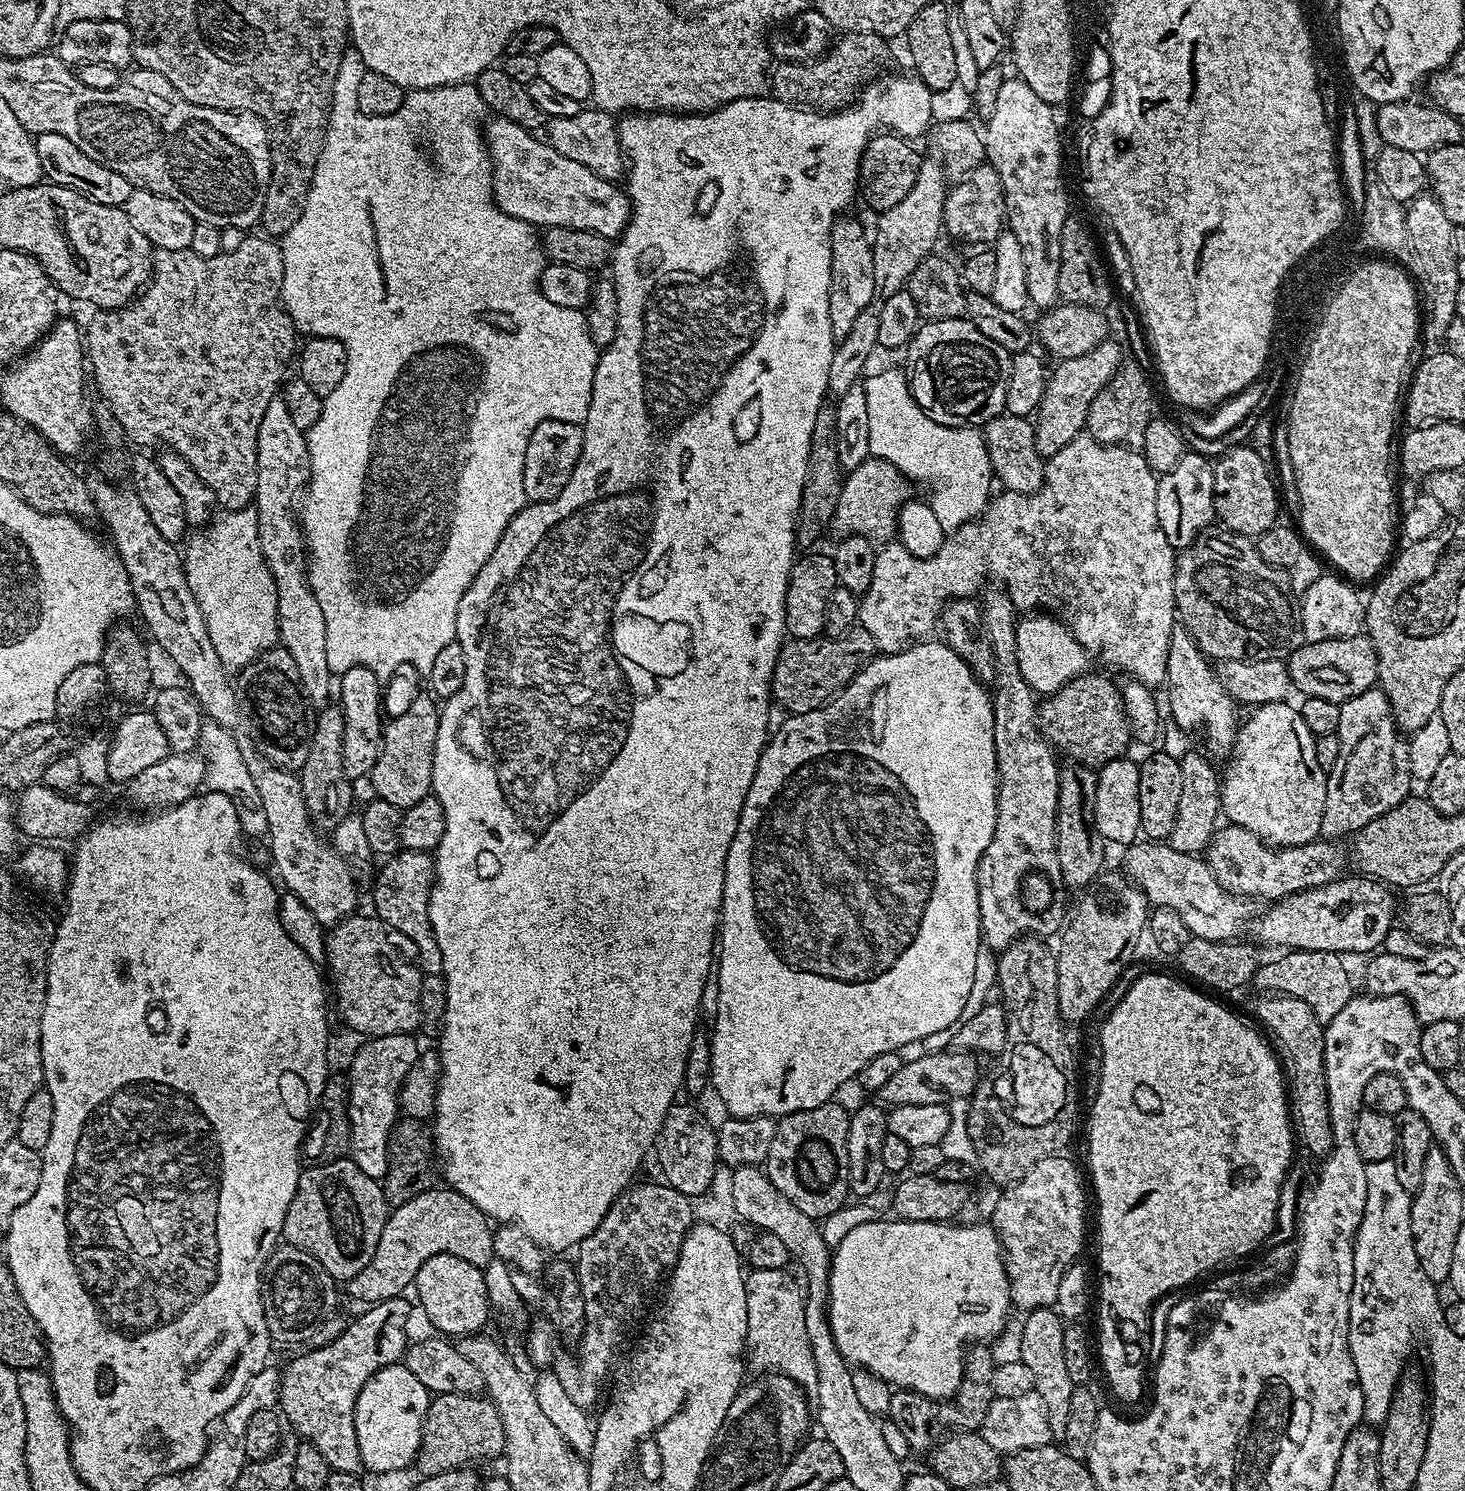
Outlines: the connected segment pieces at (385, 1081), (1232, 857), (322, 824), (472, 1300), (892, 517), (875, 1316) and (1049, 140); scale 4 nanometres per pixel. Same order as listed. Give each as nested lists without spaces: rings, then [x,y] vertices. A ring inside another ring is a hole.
[[[386,1034],[385,1036],[373,1036],[363,1041],[364,1045],[352,1056],[352,1065],[346,1069],[348,1078],[348,1117],[350,1118],[350,1134],[352,1146],[350,1158],[370,1178],[383,1181],[388,1169],[388,1139],[390,1130],[396,1125],[400,1112],[400,1087],[410,1074],[410,1066],[420,1057],[421,1045],[416,1045],[417,1037],[412,1034]]]
[[[1372,687],[1369,691],[1364,691],[1362,694],[1356,695],[1352,699],[1348,699],[1340,705],[1339,710],[1339,730],[1337,732],[1339,738],[1339,756],[1334,764],[1333,768],[1327,773],[1327,794],[1325,799],[1325,809],[1322,812],[1322,826],[1320,827],[1320,833],[1324,838],[1317,838],[1311,840],[1309,844],[1289,844],[1287,846],[1273,846],[1265,841],[1262,841],[1256,837],[1253,832],[1246,830],[1245,828],[1239,828],[1237,824],[1225,823],[1223,826],[1217,827],[1214,835],[1212,835],[1212,841],[1206,849],[1206,859],[1210,870],[1214,874],[1214,878],[1218,878],[1218,882],[1227,892],[1232,892],[1235,896],[1242,896],[1245,898],[1253,898],[1252,896],[1258,896],[1262,900],[1268,900],[1264,902],[1275,902],[1282,899],[1284,896],[1289,896],[1295,892],[1305,892],[1311,888],[1317,888],[1318,886],[1326,886],[1330,882],[1341,879],[1345,875],[1344,872],[1344,860],[1346,864],[1346,852],[1339,848],[1336,844],[1331,844],[1330,841],[1324,840],[1328,838],[1338,838],[1340,836],[1347,837],[1348,835],[1358,832],[1362,826],[1368,825],[1376,817],[1384,816],[1385,812],[1393,809],[1399,802],[1405,800],[1408,795],[1411,795],[1414,781],[1412,779],[1412,771],[1410,770],[1409,762],[1409,748],[1407,739],[1400,732],[1396,725],[1396,720],[1392,718],[1392,707],[1389,704],[1389,700],[1386,698],[1383,691],[1377,687]]]
[[[339,706],[321,708],[315,713],[312,726],[312,745],[306,754],[306,762],[298,770],[302,794],[306,798],[306,810],[313,824],[321,830],[336,828],[354,807],[352,781],[342,766],[342,734],[344,715]]]
[[[448,1253],[436,1254],[423,1262],[414,1281],[414,1291],[420,1299],[425,1318],[440,1331],[437,1333],[448,1338],[459,1338],[475,1336],[483,1329],[480,1327],[487,1322],[490,1313],[484,1271]]]
[[[875,458],[863,460],[856,469],[843,477],[840,486],[840,497],[836,503],[836,513],[832,516],[831,531],[836,531],[837,537],[840,538],[863,536],[869,542],[875,542],[875,540],[880,540],[879,542],[891,541],[895,537],[892,535],[897,535],[898,532],[900,509],[910,500],[908,486],[910,486],[909,478],[898,471],[890,462]]]
[[[877,1218],[865,1225],[857,1226],[843,1238],[832,1252],[832,1268],[829,1270],[828,1324],[834,1342],[844,1360],[857,1369],[872,1372],[885,1384],[896,1390],[907,1390],[922,1394],[933,1402],[948,1402],[956,1395],[964,1373],[964,1353],[966,1346],[973,1342],[992,1342],[1009,1323],[1008,1308],[1013,1307],[1010,1294],[1008,1271],[1004,1265],[1004,1253],[1000,1246],[1000,1237],[996,1235],[991,1223],[956,1224],[960,1222],[914,1222],[913,1220],[883,1220]]]
[[[1006,78],[1002,90],[998,90],[998,102],[994,114],[987,117],[988,129],[983,129],[987,163],[998,174],[1004,187],[1004,211],[1007,227],[1014,234],[1018,246],[1022,246],[1022,258],[1026,264],[1026,290],[1031,307],[1047,310],[1057,303],[1058,270],[1060,269],[1060,235],[1062,226],[1070,218],[1068,192],[1064,189],[1064,172],[1060,169],[1060,128],[1056,125],[1053,105],[1042,102],[1030,86],[1019,78]]]

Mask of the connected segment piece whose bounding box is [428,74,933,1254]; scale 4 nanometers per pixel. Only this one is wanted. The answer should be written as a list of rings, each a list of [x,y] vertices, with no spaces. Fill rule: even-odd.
[[[909,74],[909,76],[892,76],[892,77],[890,77],[890,78],[889,78],[889,80],[880,80],[880,81],[878,81],[878,82],[877,82],[877,84],[872,84],[872,85],[870,85],[870,86],[869,86],[869,88],[868,88],[868,89],[866,89],[866,88],[867,88],[867,87],[865,87],[865,88],[864,88],[864,89],[863,89],[863,91],[861,91],[861,92],[860,92],[860,93],[859,93],[859,96],[858,96],[858,99],[857,99],[857,100],[856,100],[856,101],[855,101],[855,103],[853,103],[853,104],[852,104],[852,105],[851,105],[851,106],[848,106],[848,107],[845,107],[845,108],[844,108],[844,109],[843,109],[843,110],[837,110],[837,111],[835,111],[835,112],[822,112],[822,111],[819,111],[819,110],[813,110],[813,109],[810,109],[810,108],[805,108],[805,107],[803,107],[803,106],[797,106],[797,105],[795,105],[795,104],[784,104],[784,103],[783,103],[783,102],[782,102],[782,101],[780,101],[780,100],[777,100],[777,99],[775,99],[775,98],[769,98],[769,97],[768,97],[768,96],[767,96],[767,95],[764,95],[764,94],[761,94],[761,95],[759,95],[759,96],[747,96],[747,97],[746,97],[746,98],[742,98],[742,99],[741,99],[741,100],[735,100],[735,101],[734,101],[734,102],[730,102],[730,103],[729,103],[729,104],[723,104],[723,105],[722,105],[722,106],[721,106],[721,108],[714,108],[714,109],[712,109],[712,111],[711,111],[711,112],[693,112],[693,113],[691,113],[691,114],[681,114],[681,113],[680,113],[680,112],[679,112],[679,111],[676,111],[676,110],[673,110],[673,112],[664,112],[664,111],[665,111],[665,110],[656,110],[656,111],[653,111],[653,112],[652,112],[652,113],[651,113],[651,114],[648,114],[648,115],[652,115],[652,116],[632,116],[632,115],[636,115],[636,114],[628,114],[628,115],[625,115],[625,116],[624,116],[624,117],[623,117],[623,119],[624,119],[624,118],[625,118],[625,120],[624,120],[624,121],[623,121],[623,120],[622,120],[622,119],[621,119],[621,120],[620,120],[620,121],[619,121],[619,124],[618,124],[618,135],[619,135],[619,138],[620,138],[620,151],[621,151],[621,152],[623,152],[623,153],[624,153],[624,159],[625,159],[625,161],[626,161],[626,181],[627,181],[627,180],[628,180],[628,186],[627,186],[627,185],[626,185],[626,195],[627,195],[627,197],[628,197],[628,199],[629,199],[629,201],[630,201],[630,203],[631,203],[631,205],[632,205],[632,215],[631,215],[631,216],[629,216],[629,218],[628,218],[628,225],[626,225],[626,227],[625,227],[625,228],[624,228],[624,231],[623,231],[623,233],[622,233],[622,235],[621,235],[621,236],[620,236],[620,237],[619,237],[619,239],[617,239],[617,240],[616,240],[616,241],[615,241],[615,244],[614,244],[614,247],[613,247],[613,248],[612,248],[612,249],[611,249],[611,252],[610,252],[610,269],[611,269],[611,268],[612,268],[612,276],[611,276],[611,275],[610,275],[610,280],[611,280],[611,283],[612,283],[612,284],[613,284],[613,285],[614,285],[614,287],[615,287],[615,289],[616,289],[616,305],[617,305],[617,306],[618,306],[618,322],[617,322],[617,323],[616,323],[616,333],[615,333],[615,334],[614,334],[614,340],[613,340],[613,341],[612,341],[612,342],[610,342],[610,343],[609,343],[609,344],[608,344],[608,346],[607,346],[607,348],[605,348],[605,349],[603,349],[603,351],[601,351],[601,352],[600,352],[600,353],[599,353],[599,356],[598,356],[598,359],[597,359],[597,361],[596,361],[596,369],[595,369],[595,370],[594,370],[594,382],[593,382],[593,386],[592,386],[592,393],[591,393],[591,394],[590,394],[590,402],[589,402],[589,406],[588,406],[588,413],[587,413],[587,414],[586,414],[586,418],[585,418],[585,419],[584,419],[584,421],[583,421],[583,422],[582,422],[582,427],[583,427],[583,429],[584,429],[584,441],[583,441],[583,442],[582,442],[582,454],[581,454],[581,455],[580,455],[580,457],[579,457],[579,458],[578,458],[578,462],[577,462],[577,463],[576,463],[576,465],[575,465],[575,466],[574,466],[574,470],[573,470],[573,471],[572,471],[572,473],[571,473],[571,474],[570,474],[570,478],[569,478],[569,479],[568,479],[568,481],[567,481],[567,482],[566,482],[566,486],[562,486],[562,490],[561,490],[561,491],[560,491],[560,493],[559,493],[559,494],[557,494],[557,495],[556,495],[556,496],[555,496],[555,497],[554,497],[554,498],[553,498],[553,499],[552,499],[552,500],[538,500],[538,501],[535,501],[535,502],[532,502],[532,503],[529,503],[529,504],[528,504],[528,505],[527,505],[527,506],[526,506],[526,507],[524,507],[524,508],[523,508],[523,509],[522,509],[522,511],[520,511],[520,512],[519,512],[519,514],[518,514],[518,515],[517,515],[517,516],[515,516],[515,518],[513,518],[513,520],[512,520],[512,521],[511,521],[511,522],[510,522],[510,523],[508,523],[508,525],[507,525],[507,526],[506,526],[506,528],[505,528],[505,530],[504,530],[504,533],[503,533],[503,534],[502,534],[502,536],[501,536],[501,538],[500,538],[500,541],[499,541],[499,542],[498,542],[498,546],[497,546],[497,547],[496,547],[496,549],[495,549],[495,550],[494,550],[494,554],[490,554],[490,558],[489,558],[489,559],[488,559],[488,561],[487,561],[487,562],[485,562],[485,564],[484,564],[484,565],[483,565],[483,566],[482,566],[482,570],[478,570],[478,574],[477,574],[477,575],[476,575],[476,577],[475,577],[475,578],[474,578],[474,580],[473,580],[473,581],[472,581],[472,582],[470,582],[470,586],[469,586],[469,587],[468,587],[468,589],[467,589],[467,590],[466,590],[466,591],[464,591],[464,593],[463,593],[463,594],[462,594],[462,602],[458,602],[458,618],[457,618],[457,619],[456,619],[456,638],[455,638],[455,643],[458,643],[458,644],[460,644],[460,645],[461,645],[461,646],[462,646],[462,654],[466,654],[466,682],[462,682],[462,690],[458,690],[458,694],[454,694],[454,695],[453,695],[453,696],[452,696],[452,697],[451,697],[451,698],[450,698],[450,699],[449,699],[449,700],[446,700],[446,701],[443,701],[443,704],[442,704],[442,707],[441,707],[441,708],[440,708],[440,725],[439,725],[439,726],[438,726],[438,738],[437,738],[437,739],[436,739],[436,749],[435,749],[435,750],[434,750],[434,766],[433,766],[433,767],[432,767],[432,791],[431,791],[431,795],[433,795],[433,796],[436,796],[436,797],[437,797],[437,798],[438,798],[438,802],[442,802],[442,814],[446,814],[446,834],[442,834],[442,842],[441,842],[441,843],[440,843],[440,845],[439,845],[439,846],[437,846],[437,847],[436,847],[436,850],[435,850],[435,853],[434,853],[434,859],[435,859],[435,861],[436,861],[436,874],[435,874],[435,877],[434,877],[434,883],[433,883],[433,886],[432,886],[432,889],[431,889],[431,890],[430,890],[430,902],[429,902],[429,903],[428,903],[428,913],[429,913],[429,914],[430,914],[430,926],[431,926],[431,927],[432,927],[432,929],[433,929],[433,930],[434,930],[434,938],[435,938],[435,939],[436,939],[436,941],[437,941],[437,942],[438,942],[438,950],[442,950],[442,954],[443,954],[443,955],[444,955],[444,970],[443,970],[443,973],[442,973],[442,975],[443,975],[443,977],[444,977],[444,980],[445,980],[445,986],[446,986],[446,1014],[445,1014],[445,1015],[444,1015],[444,1023],[443,1023],[443,1025],[442,1025],[442,1027],[441,1027],[441,1029],[440,1029],[440,1035],[439,1035],[439,1037],[438,1037],[438,1043],[440,1043],[440,1048],[439,1048],[439,1047],[438,1047],[438,1055],[439,1055],[439,1057],[440,1057],[440,1089],[439,1089],[439,1090],[438,1090],[438,1091],[436,1091],[436,1111],[435,1111],[435,1113],[434,1113],[434,1148],[435,1148],[435,1151],[436,1151],[436,1152],[437,1152],[437,1153],[438,1153],[438,1160],[439,1160],[439,1163],[440,1163],[440,1160],[441,1160],[441,1162],[442,1162],[442,1163],[444,1163],[444,1176],[445,1176],[445,1178],[446,1178],[446,1179],[448,1179],[448,1180],[445,1180],[445,1181],[446,1181],[446,1184],[447,1184],[447,1187],[449,1187],[449,1188],[451,1188],[451,1189],[452,1189],[452,1190],[454,1190],[454,1191],[457,1191],[457,1192],[458,1192],[458,1194],[462,1194],[462,1195],[464,1195],[464,1196],[465,1196],[465,1197],[466,1197],[466,1198],[468,1198],[468,1199],[469,1199],[469,1200],[470,1200],[470,1202],[472,1202],[472,1203],[473,1203],[473,1204],[474,1204],[474,1206],[476,1206],[476,1207],[477,1207],[477,1208],[478,1208],[478,1210],[480,1210],[480,1211],[482,1211],[482,1212],[484,1212],[484,1213],[485,1213],[485,1215],[486,1215],[486,1216],[487,1216],[487,1217],[488,1217],[488,1219],[489,1219],[489,1220],[490,1220],[490,1221],[492,1221],[492,1222],[515,1222],[515,1223],[516,1223],[516,1224],[517,1224],[517,1225],[518,1225],[518,1227],[520,1227],[520,1229],[521,1229],[521,1230],[523,1230],[523,1232],[525,1232],[525,1234],[526,1234],[526,1235],[528,1235],[528,1236],[529,1236],[529,1238],[531,1238],[531,1239],[532,1239],[532,1241],[534,1241],[534,1243],[536,1243],[536,1245],[537,1245],[537,1246],[539,1246],[539,1248],[543,1248],[543,1249],[545,1249],[545,1250],[547,1250],[547,1251],[548,1251],[548,1252],[549,1252],[549,1253],[552,1253],[552,1254],[564,1254],[564,1253],[567,1253],[567,1252],[564,1252],[564,1251],[566,1251],[566,1250],[567,1250],[567,1248],[572,1248],[572,1249],[575,1249],[575,1248],[576,1248],[576,1247],[577,1247],[577,1246],[579,1246],[579,1245],[580,1245],[580,1243],[582,1243],[582,1242],[583,1242],[583,1240],[584,1240],[584,1239],[586,1239],[586,1237],[588,1237],[588,1236],[589,1236],[589,1235],[590,1235],[590,1234],[594,1234],[594,1230],[598,1230],[598,1222],[602,1222],[602,1218],[606,1218],[606,1210],[610,1210],[610,1206],[611,1206],[611,1205],[612,1205],[612,1204],[613,1204],[613,1202],[614,1202],[614,1201],[616,1201],[616,1200],[617,1200],[617,1198],[618,1198],[618,1197],[620,1197],[620,1196],[621,1196],[621,1195],[622,1195],[622,1194],[623,1194],[623,1192],[624,1192],[624,1189],[625,1189],[625,1188],[627,1188],[627,1187],[629,1187],[629,1185],[631,1185],[631,1184],[632,1184],[632,1183],[633,1183],[633,1180],[634,1180],[634,1177],[632,1177],[632,1175],[634,1175],[634,1174],[635,1174],[635,1172],[636,1172],[636,1171],[638,1171],[638,1170],[639,1170],[639,1168],[640,1168],[640,1163],[642,1163],[642,1162],[643,1162],[643,1160],[644,1160],[644,1155],[646,1155],[646,1154],[647,1154],[647,1152],[648,1152],[648,1155],[649,1155],[649,1153],[651,1153],[651,1152],[652,1152],[652,1151],[653,1151],[653,1148],[654,1148],[654,1145],[655,1145],[655,1142],[656,1142],[656,1135],[658,1135],[658,1134],[659,1134],[659,1132],[660,1132],[660,1127],[661,1127],[661,1126],[662,1126],[662,1122],[663,1122],[663,1121],[664,1121],[664,1119],[665,1119],[665,1118],[666,1118],[666,1114],[667,1114],[667,1113],[668,1113],[668,1111],[670,1111],[670,1109],[672,1109],[672,1105],[673,1105],[673,1104],[675,1104],[675,1103],[677,1103],[677,1100],[678,1100],[678,1097],[679,1097],[679,1096],[676,1096],[676,1095],[678,1095],[678,1094],[679,1094],[679,1092],[680,1092],[680,1083],[682,1083],[682,1082],[684,1082],[684,1083],[685,1083],[685,1080],[686,1080],[686,1077],[685,1077],[685,1074],[684,1074],[684,1071],[685,1071],[685,1070],[686,1070],[686,1062],[687,1062],[687,1061],[688,1061],[688,1060],[689,1060],[689,1059],[690,1059],[690,1053],[691,1053],[691,1052],[688,1052],[688,1051],[690,1051],[690,1050],[691,1050],[691,1048],[692,1048],[692,1039],[694,1039],[694,1038],[695,1038],[695,1036],[696,1036],[696,1019],[698,1019],[698,1018],[699,1018],[699,1016],[700,1016],[700,1003],[702,1003],[702,1002],[703,1002],[703,1000],[704,1000],[704,987],[706,987],[706,986],[707,986],[707,984],[708,984],[708,987],[709,987],[709,984],[710,984],[710,976],[709,976],[709,980],[708,980],[708,971],[710,971],[710,970],[711,970],[711,968],[712,968],[712,971],[713,971],[713,968],[714,968],[714,949],[715,949],[715,948],[716,948],[716,947],[717,947],[717,944],[718,944],[718,925],[719,925],[719,922],[720,922],[720,907],[721,907],[721,906],[722,906],[722,898],[723,898],[723,897],[724,897],[724,871],[725,871],[725,870],[726,870],[726,858],[727,858],[727,857],[728,857],[728,851],[729,851],[729,850],[730,850],[730,842],[734,842],[734,834],[735,834],[735,833],[736,833],[736,831],[737,831],[737,830],[738,830],[738,822],[739,822],[739,821],[740,821],[740,815],[741,815],[741,814],[742,814],[742,806],[743,806],[743,805],[744,805],[744,799],[745,799],[745,798],[746,798],[746,794],[747,794],[747,793],[748,793],[748,791],[749,791],[749,790],[750,790],[750,782],[754,782],[754,774],[755,774],[755,773],[756,773],[756,771],[757,771],[757,770],[758,770],[758,762],[759,762],[759,761],[760,761],[760,756],[761,756],[761,754],[763,754],[763,752],[764,752],[764,745],[765,745],[765,744],[767,744],[767,743],[768,743],[768,741],[769,741],[769,739],[770,739],[770,733],[769,733],[769,730],[768,730],[768,710],[769,710],[769,707],[770,707],[770,695],[771,695],[771,693],[772,693],[772,671],[773,671],[773,670],[774,670],[774,666],[775,666],[775,665],[776,665],[776,659],[777,659],[777,658],[778,658],[778,654],[779,654],[779,653],[780,653],[780,650],[781,650],[781,647],[782,647],[782,645],[783,645],[783,644],[784,644],[784,643],[785,643],[785,640],[786,640],[786,629],[785,629],[785,627],[784,627],[784,602],[785,602],[785,596],[786,596],[786,590],[787,590],[787,589],[788,589],[788,578],[789,578],[789,576],[790,576],[790,570],[791,570],[791,569],[792,569],[792,565],[793,565],[793,563],[794,563],[794,555],[793,555],[793,556],[792,556],[792,554],[793,554],[793,552],[794,552],[794,550],[796,550],[796,543],[795,543],[795,529],[796,529],[796,514],[797,514],[797,510],[798,510],[798,509],[799,509],[799,508],[800,508],[800,498],[801,498],[801,496],[802,496],[802,486],[803,486],[803,485],[804,485],[804,479],[805,479],[805,478],[806,478],[806,474],[807,474],[807,473],[808,473],[808,455],[809,455],[809,454],[810,454],[810,446],[811,446],[811,445],[812,445],[812,435],[813,435],[813,434],[814,434],[814,422],[815,422],[815,421],[816,421],[816,419],[817,419],[817,418],[818,418],[818,414],[819,414],[819,413],[820,413],[820,410],[821,410],[821,408],[823,408],[823,407],[825,407],[825,404],[826,404],[826,400],[824,400],[824,396],[825,396],[825,397],[826,397],[826,393],[827,393],[827,392],[828,392],[828,375],[829,375],[829,374],[830,374],[830,358],[831,358],[831,357],[832,357],[832,354],[833,354],[833,351],[834,351],[834,341],[833,341],[833,339],[832,339],[832,331],[831,331],[831,330],[830,330],[830,320],[829,320],[829,306],[828,306],[828,303],[829,303],[829,302],[830,302],[830,270],[831,270],[831,269],[832,269],[832,225],[833,225],[833,224],[835,224],[835,223],[836,223],[836,221],[837,221],[837,219],[838,219],[838,217],[839,217],[839,216],[840,216],[840,215],[841,215],[841,213],[843,213],[843,212],[840,212],[840,211],[842,211],[842,210],[843,210],[843,208],[844,208],[844,207],[846,207],[846,206],[847,206],[847,204],[848,204],[848,203],[850,203],[850,202],[851,202],[851,200],[852,200],[852,199],[854,199],[854,198],[855,198],[855,196],[856,196],[856,199],[857,199],[857,196],[858,196],[858,185],[859,185],[859,183],[860,183],[860,159],[861,159],[861,158],[862,158],[862,154],[863,154],[863,153],[864,153],[864,148],[865,148],[865,146],[867,146],[867,144],[868,144],[868,141],[869,141],[869,140],[871,140],[871,139],[872,139],[872,137],[873,137],[873,135],[874,135],[874,133],[875,133],[875,132],[876,132],[876,131],[877,131],[877,130],[880,130],[880,129],[883,129],[883,128],[880,128],[880,127],[882,127],[882,126],[883,126],[883,124],[885,124],[885,126],[886,126],[886,127],[888,127],[888,128],[885,128],[885,129],[887,129],[887,131],[888,131],[888,132],[889,132],[889,133],[892,133],[892,134],[895,134],[895,135],[897,135],[897,136],[902,136],[902,137],[905,137],[905,138],[913,138],[913,137],[912,137],[912,136],[920,136],[920,135],[922,135],[922,137],[923,137],[923,136],[924,136],[924,135],[925,135],[925,133],[927,133],[927,132],[928,132],[928,131],[929,131],[929,128],[930,128],[930,125],[931,125],[931,124],[932,124],[932,123],[933,123],[933,119],[932,119],[932,111],[931,111],[931,110],[930,110],[930,98],[931,98],[931,97],[932,97],[932,94],[933,94],[933,91],[932,91],[932,89],[931,89],[931,88],[928,88],[928,87],[926,87],[926,85],[925,85],[925,84],[923,84],[923,82],[922,82],[922,81],[921,81],[921,80],[920,80],[920,79],[918,79],[918,78],[917,78],[917,77],[916,77],[916,76],[915,76],[915,75],[912,75],[912,74]]]

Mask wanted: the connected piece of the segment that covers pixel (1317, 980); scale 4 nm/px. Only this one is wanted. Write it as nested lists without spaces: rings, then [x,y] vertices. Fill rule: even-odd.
[[[1285,951],[1277,960],[1266,959],[1259,965],[1254,977],[1254,984],[1264,994],[1279,994],[1302,998],[1310,1010],[1321,1022],[1327,1022],[1350,1002],[1354,995],[1352,989],[1352,976],[1344,965],[1345,957],[1334,952],[1297,952]]]

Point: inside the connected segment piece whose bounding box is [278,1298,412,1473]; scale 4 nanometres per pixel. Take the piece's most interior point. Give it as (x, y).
(318, 1392)

